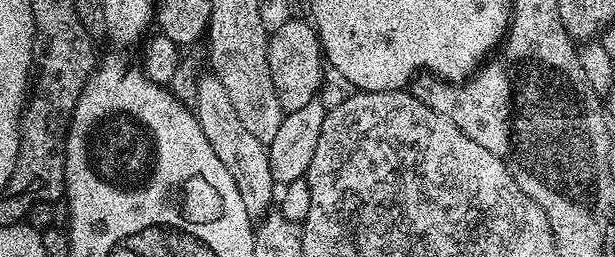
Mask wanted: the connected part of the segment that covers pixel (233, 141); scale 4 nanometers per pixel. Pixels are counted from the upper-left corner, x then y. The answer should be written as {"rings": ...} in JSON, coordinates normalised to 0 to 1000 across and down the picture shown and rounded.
{"rings":[[[341,268],[328,276],[320,315],[314,428],[346,588],[359,615],[359,634],[384,708],[400,825],[411,860],[426,848],[442,809],[444,751],[450,743],[450,716],[442,689],[436,576],[433,560],[420,549],[411,518],[400,510],[398,486],[387,467],[385,440],[374,405],[366,331]]]}

